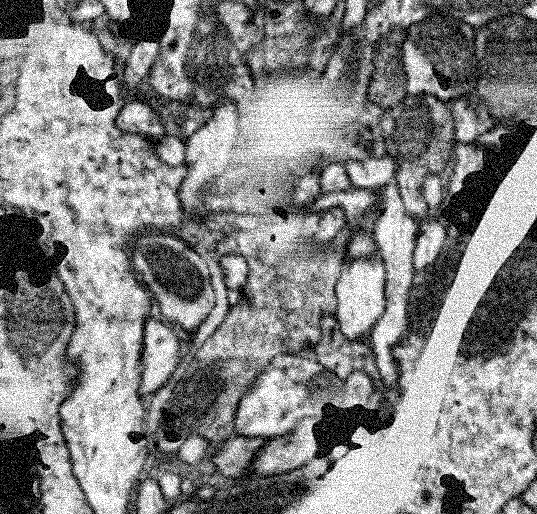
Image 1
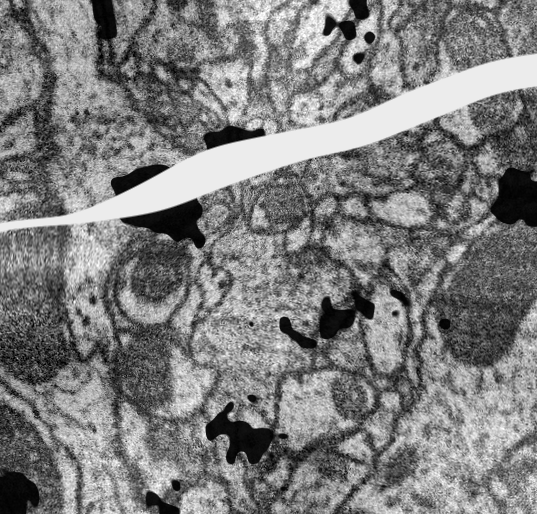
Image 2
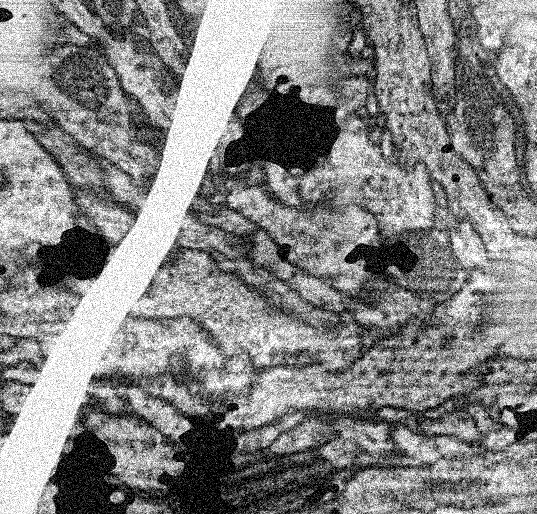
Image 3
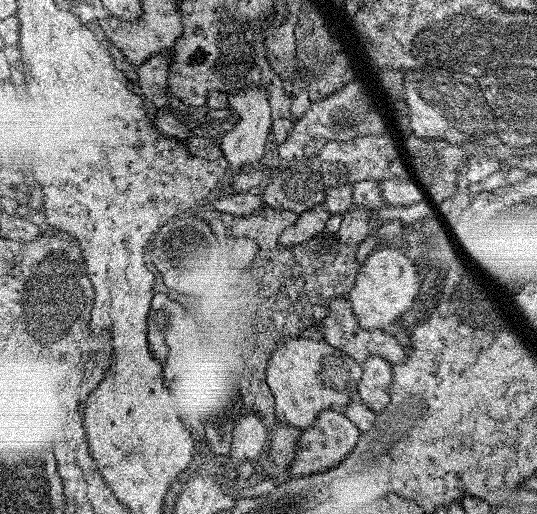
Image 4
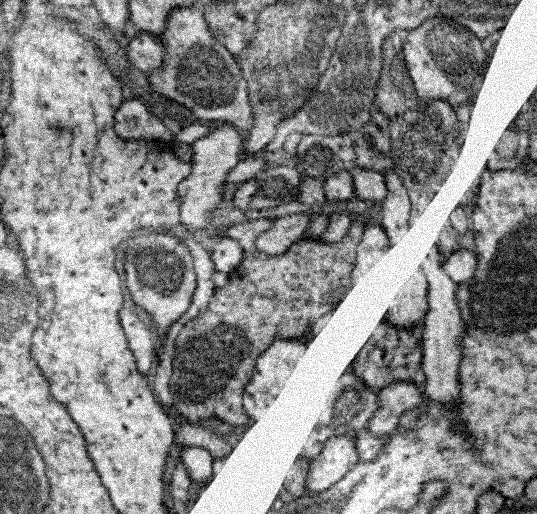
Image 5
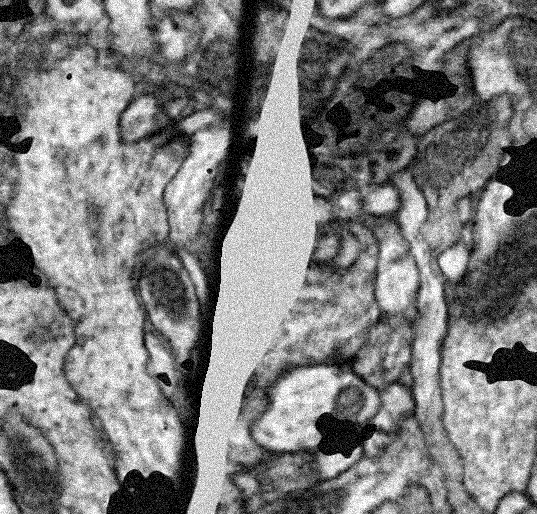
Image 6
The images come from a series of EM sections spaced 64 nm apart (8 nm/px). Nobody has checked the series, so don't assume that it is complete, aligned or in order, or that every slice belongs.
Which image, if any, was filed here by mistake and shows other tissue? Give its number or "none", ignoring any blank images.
3

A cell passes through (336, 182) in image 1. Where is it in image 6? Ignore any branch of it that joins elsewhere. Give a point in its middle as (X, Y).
(346, 205)

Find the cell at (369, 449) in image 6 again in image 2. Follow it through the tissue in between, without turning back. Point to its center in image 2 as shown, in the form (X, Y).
(357, 448)

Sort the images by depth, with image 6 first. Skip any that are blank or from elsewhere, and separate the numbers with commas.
6, 5, 1, 4, 2

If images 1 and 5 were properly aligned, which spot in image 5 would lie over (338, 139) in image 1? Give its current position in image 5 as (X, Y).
(348, 144)

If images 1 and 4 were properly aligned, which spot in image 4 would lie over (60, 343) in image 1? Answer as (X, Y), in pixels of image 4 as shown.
(77, 323)

